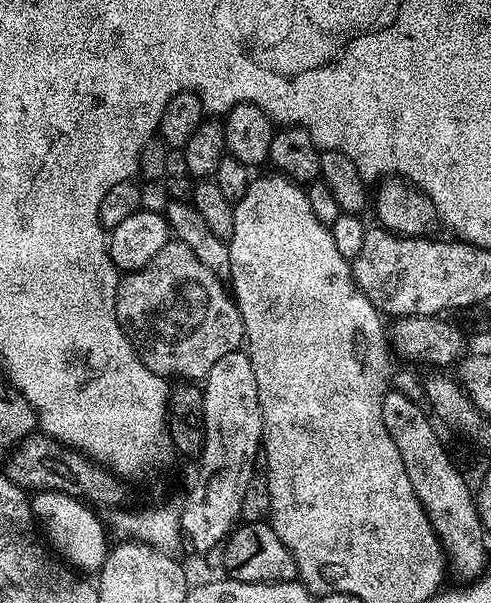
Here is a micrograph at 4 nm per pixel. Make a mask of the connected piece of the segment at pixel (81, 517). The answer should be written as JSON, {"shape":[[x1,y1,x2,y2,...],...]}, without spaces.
{"shape":[[39,491,32,496,31,506,33,518,39,524,48,546,70,568,81,573,100,572,103,561,109,556,111,543,105,540,105,527,90,504,62,491]]}

